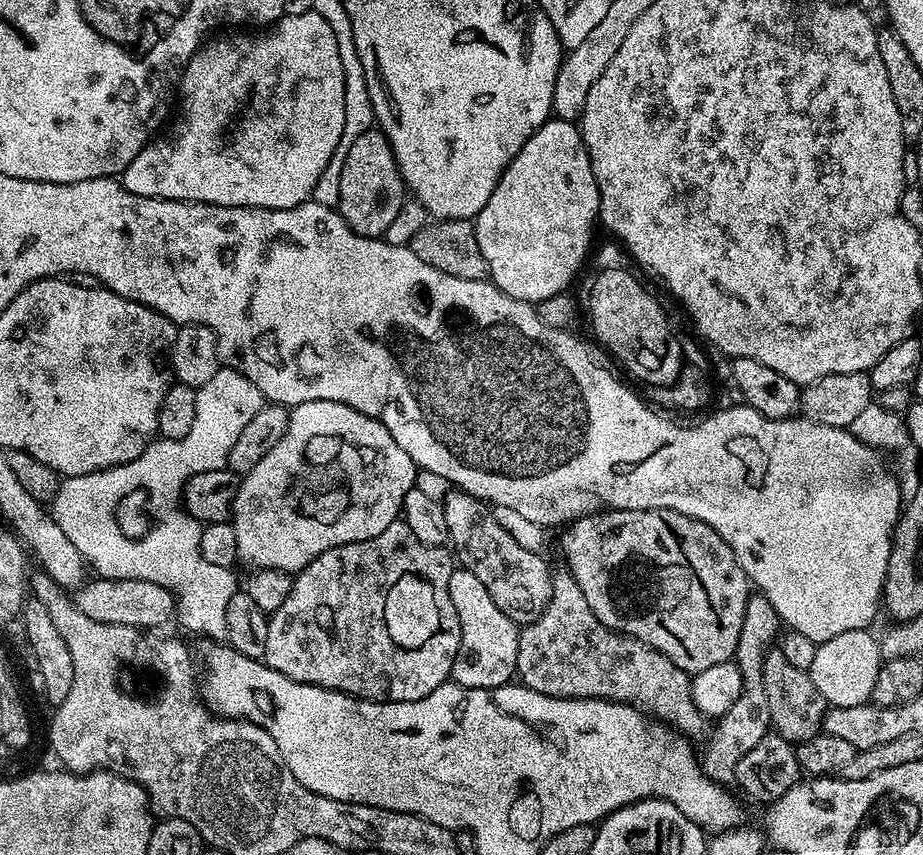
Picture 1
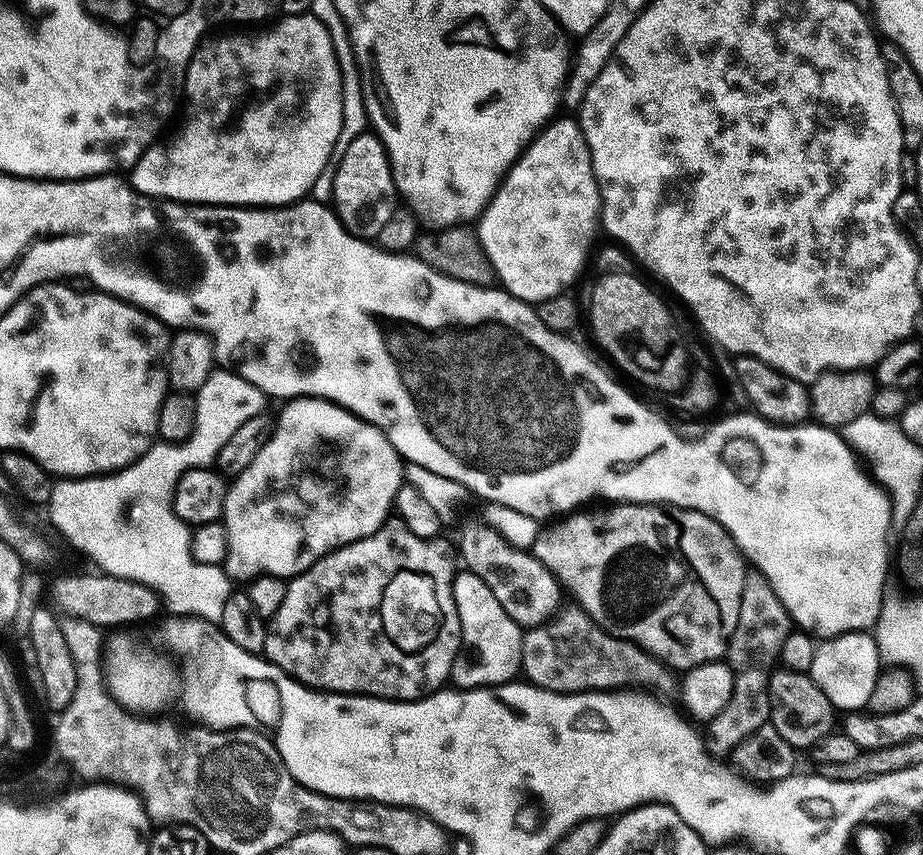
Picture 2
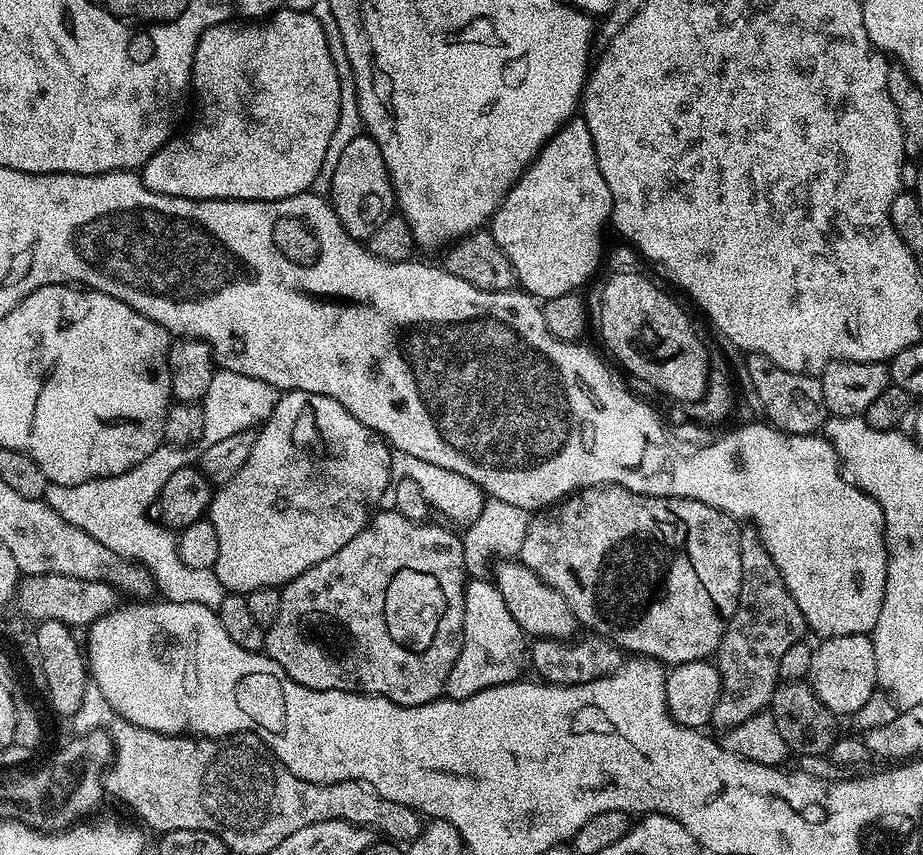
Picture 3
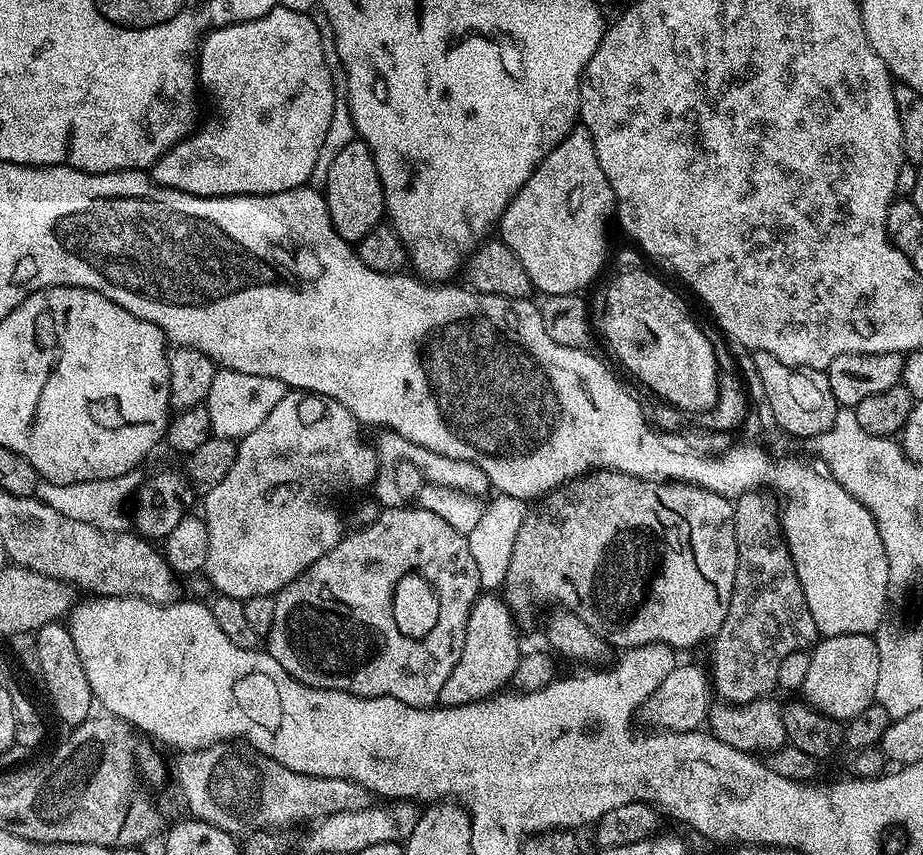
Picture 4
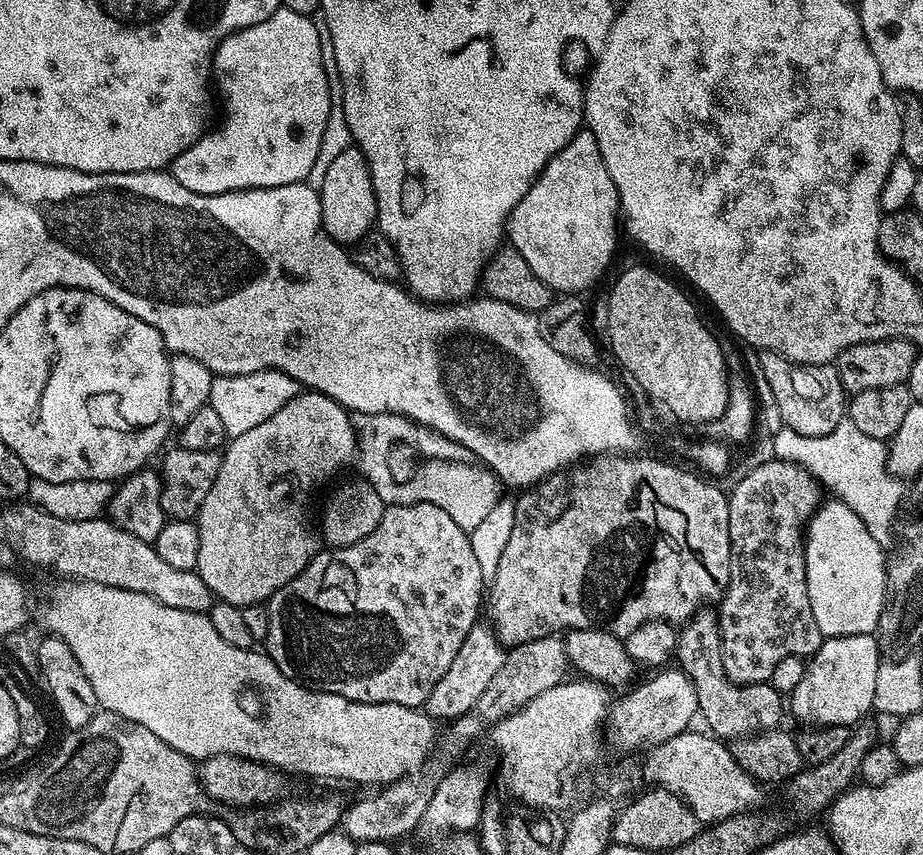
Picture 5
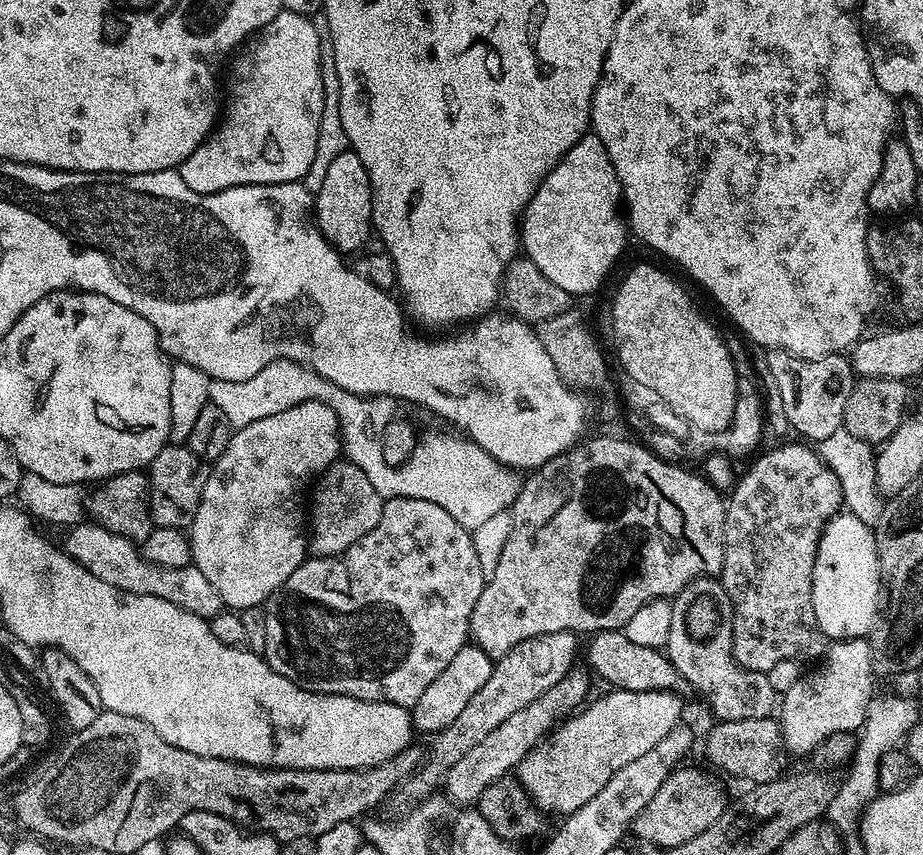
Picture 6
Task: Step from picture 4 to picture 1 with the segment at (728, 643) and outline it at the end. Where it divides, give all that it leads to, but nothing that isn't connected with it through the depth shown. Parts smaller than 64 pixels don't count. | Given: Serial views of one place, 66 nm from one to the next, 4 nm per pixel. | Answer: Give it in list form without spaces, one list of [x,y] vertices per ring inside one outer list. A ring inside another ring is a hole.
[[[763,594],[749,595],[746,614],[742,618],[742,634],[738,634],[738,646],[734,657],[734,663],[742,674],[744,685],[738,702],[734,702],[734,706],[730,706],[726,714],[718,717],[717,724],[720,725],[708,742],[708,753],[702,756],[704,771],[717,782],[735,781],[736,767],[746,754],[746,750],[756,746],[772,728],[764,689],[764,659],[768,651],[777,643],[781,632],[782,621],[772,603]]]

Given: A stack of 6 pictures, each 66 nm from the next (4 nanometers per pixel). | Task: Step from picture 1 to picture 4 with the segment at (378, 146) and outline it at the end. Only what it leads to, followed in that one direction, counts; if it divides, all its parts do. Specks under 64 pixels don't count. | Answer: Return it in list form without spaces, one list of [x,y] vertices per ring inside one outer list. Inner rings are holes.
[[[354,139],[350,146],[344,147],[330,165],[330,174],[326,174],[326,186],[322,190],[324,201],[330,214],[330,222],[334,222],[334,230],[344,240],[358,242],[370,234],[386,216],[384,207],[384,191],[378,178],[378,166],[374,166],[374,154],[370,154],[370,146],[362,139]]]

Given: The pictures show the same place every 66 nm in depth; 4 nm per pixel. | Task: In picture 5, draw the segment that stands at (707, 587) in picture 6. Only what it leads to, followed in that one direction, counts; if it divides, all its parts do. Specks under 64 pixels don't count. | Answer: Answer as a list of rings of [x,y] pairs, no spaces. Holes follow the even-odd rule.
[[[701,610],[679,629],[676,642],[675,659],[680,659],[679,671],[685,672],[691,678],[694,690],[698,694],[699,715],[704,716],[708,723],[707,731],[711,735],[725,741],[735,742],[741,736],[754,736],[757,732],[770,732],[781,727],[780,719],[786,716],[786,704],[782,701],[781,693],[772,689],[771,683],[762,684],[735,684],[728,678],[722,666],[722,638],[720,637],[720,621],[708,610]]]

